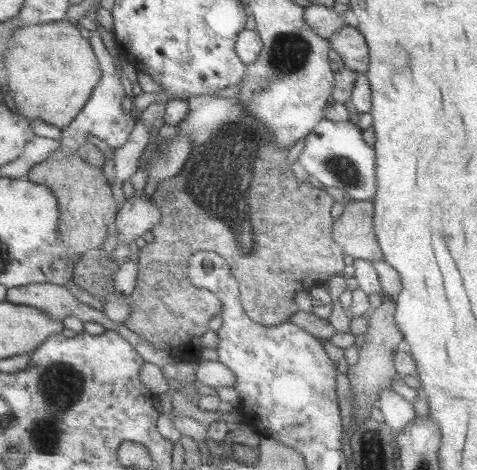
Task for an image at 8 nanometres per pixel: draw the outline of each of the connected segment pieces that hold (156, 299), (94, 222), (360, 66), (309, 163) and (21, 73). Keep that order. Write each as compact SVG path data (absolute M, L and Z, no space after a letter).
M229 92L227 94L217 95L201 95L192 96L188 99L189 112L186 117L178 125L178 134L190 138L192 143L192 154L189 155L188 162L181 170L180 174L173 177L173 180L165 180L157 184L158 188L152 195L151 200L155 202L157 208L161 208L161 223L152 229L155 236L151 244L146 244L141 249L141 256L138 260L137 285L133 290L131 319L127 321L126 326L133 332L145 337L153 346L157 348L171 351L174 356L177 352L185 352L185 354L195 354L199 356L201 350L205 348L203 337L210 330L209 322L217 315L222 314L224 303L222 300L210 290L201 289L190 277L190 259L201 251L219 252L229 265L232 267L233 274L240 282L240 291L242 292L242 301L244 309L248 316L265 326L279 326L285 322L292 322L293 316L301 310L296 303L296 294L299 291L309 290L312 286L319 283L325 283L333 276L343 276L345 272L345 252L344 249L336 242L333 234L333 206L335 206L335 198L326 192L323 188L315 188L307 182L299 182L299 178L295 176L289 158L290 149L282 149L277 142L276 136L268 129L268 126L259 119L255 118L255 122L243 122L241 118L247 114L245 108L237 102L235 94Z
M59 148L47 160L32 168L29 179L35 184L49 186L57 194L61 206L60 237L65 240L65 247L79 256L75 263L87 251L99 249L105 244L121 209L101 168L89 165L77 154L67 156Z
M344 26L328 39L345 66L365 74L370 71L370 46L358 27Z
M323 120L307 136L307 146L301 156L301 164L307 166L307 172L321 180L325 186L337 186L355 201L375 201L377 197L378 158L375 146L369 146L363 140L359 126L347 122Z
M67 19L21 27L13 38L9 51L6 53L6 65L10 72L9 90L13 101L12 106L31 122L35 119L43 119L57 128L66 129L84 110L104 75L90 38L85 38L79 27L74 26Z

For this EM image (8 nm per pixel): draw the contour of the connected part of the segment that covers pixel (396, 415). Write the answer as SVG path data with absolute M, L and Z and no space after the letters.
M395 389L381 391L378 407L384 412L386 423L393 428L395 436L419 416L413 408L413 403Z

